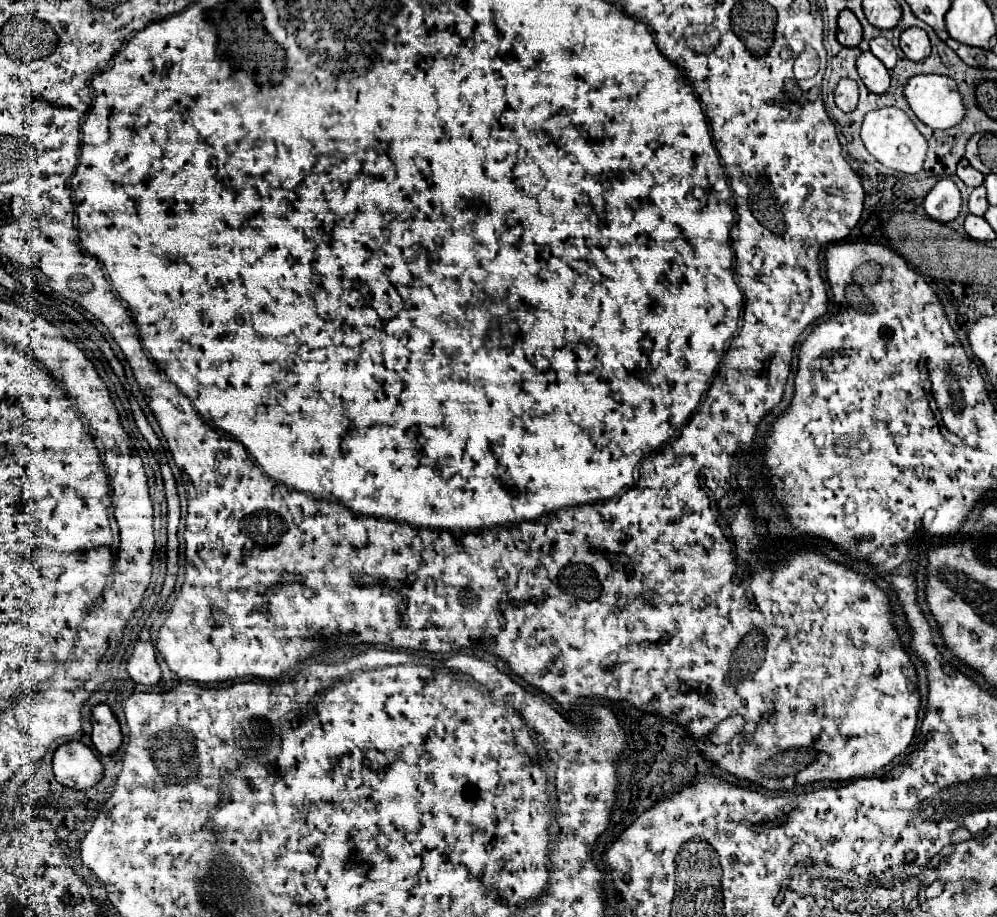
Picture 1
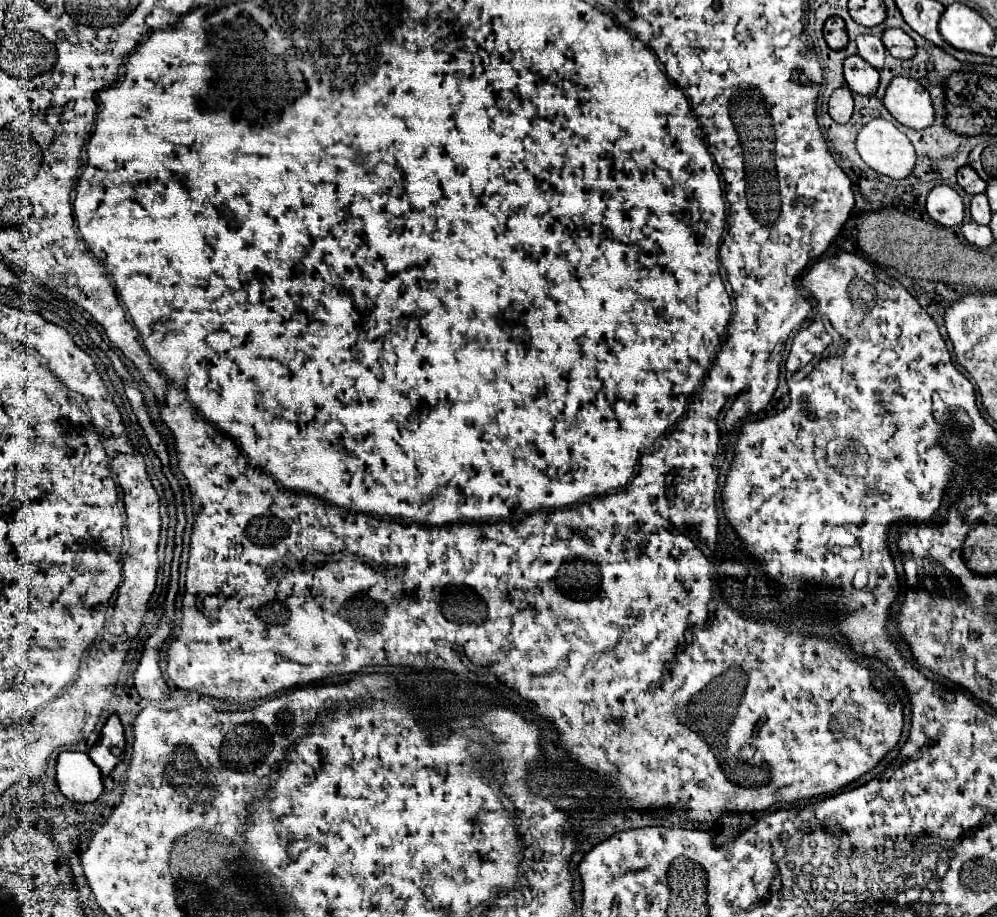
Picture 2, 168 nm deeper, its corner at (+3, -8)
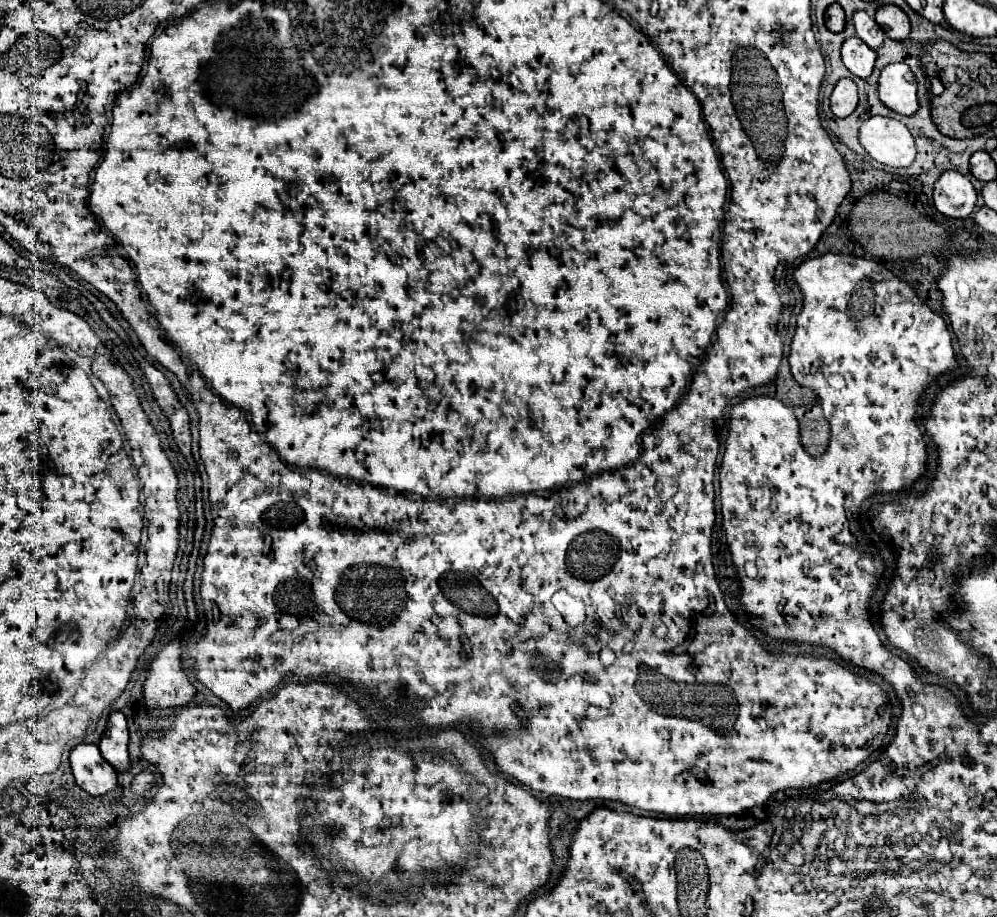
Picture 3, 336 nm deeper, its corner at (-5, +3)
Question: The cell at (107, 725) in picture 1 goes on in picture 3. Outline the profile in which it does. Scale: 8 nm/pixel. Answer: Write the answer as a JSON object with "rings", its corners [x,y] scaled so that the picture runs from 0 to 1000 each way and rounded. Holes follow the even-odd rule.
{"rings":[[[112,775],[106,797],[100,808],[100,819],[108,832],[116,841],[128,841],[130,839],[130,826],[128,826],[128,786],[122,775]]]}

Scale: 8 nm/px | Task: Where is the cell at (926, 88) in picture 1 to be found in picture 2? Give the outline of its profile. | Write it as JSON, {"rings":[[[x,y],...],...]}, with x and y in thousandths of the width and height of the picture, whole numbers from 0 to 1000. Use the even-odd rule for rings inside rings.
{"rings":[[[899,83],[887,105],[887,116],[891,122],[907,137],[917,142],[927,142],[937,133],[937,113],[933,100],[915,85]]]}

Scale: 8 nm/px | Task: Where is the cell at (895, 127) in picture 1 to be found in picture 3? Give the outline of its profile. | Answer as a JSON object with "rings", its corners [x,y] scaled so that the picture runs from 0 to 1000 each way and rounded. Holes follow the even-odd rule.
{"rings":[[[893,128],[869,130],[861,152],[877,176],[891,182],[911,182],[919,171],[915,145],[903,132]]]}

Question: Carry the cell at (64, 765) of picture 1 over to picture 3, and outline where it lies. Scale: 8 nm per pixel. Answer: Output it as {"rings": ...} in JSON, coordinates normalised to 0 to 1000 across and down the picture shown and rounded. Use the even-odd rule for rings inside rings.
{"rings":[[[80,810],[70,821],[76,854],[90,867],[104,867],[116,858],[116,839],[104,830],[98,812]]]}

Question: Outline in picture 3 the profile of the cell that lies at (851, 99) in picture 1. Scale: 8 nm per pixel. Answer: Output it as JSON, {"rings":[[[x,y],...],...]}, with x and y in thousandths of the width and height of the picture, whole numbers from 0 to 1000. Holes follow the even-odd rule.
{"rings":[[[843,86],[832,106],[832,119],[839,128],[851,128],[861,115],[859,91],[855,86]]]}

